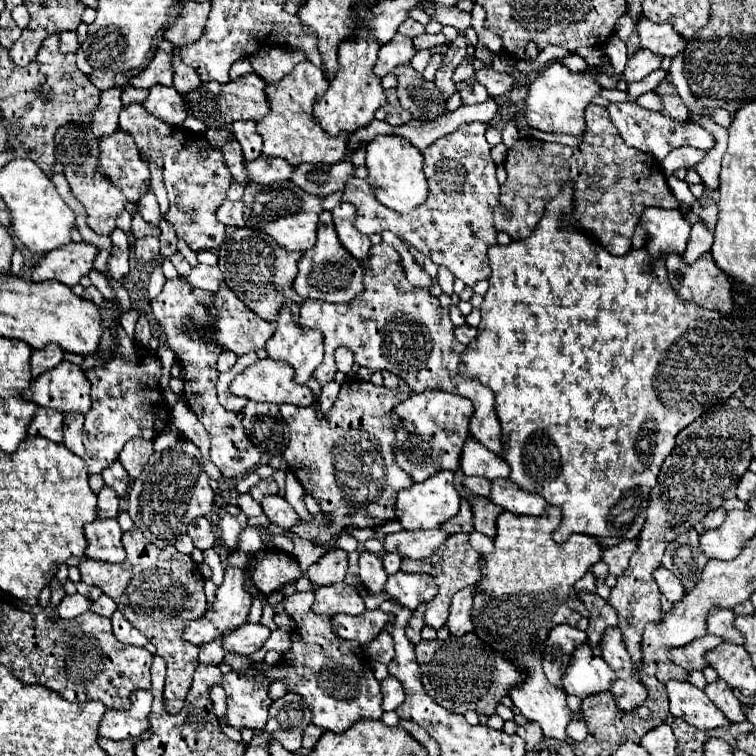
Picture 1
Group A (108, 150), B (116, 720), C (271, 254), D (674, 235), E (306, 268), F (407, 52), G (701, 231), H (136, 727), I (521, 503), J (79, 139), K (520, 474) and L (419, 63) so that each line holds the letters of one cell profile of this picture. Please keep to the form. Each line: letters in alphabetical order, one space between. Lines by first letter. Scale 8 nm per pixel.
A
B H
C
D
E
F
G
I
J
K
L

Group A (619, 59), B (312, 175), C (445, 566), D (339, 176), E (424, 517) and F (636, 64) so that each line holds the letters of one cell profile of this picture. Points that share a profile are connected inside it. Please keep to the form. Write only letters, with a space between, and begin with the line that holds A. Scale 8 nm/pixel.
A
B D
C
E
F

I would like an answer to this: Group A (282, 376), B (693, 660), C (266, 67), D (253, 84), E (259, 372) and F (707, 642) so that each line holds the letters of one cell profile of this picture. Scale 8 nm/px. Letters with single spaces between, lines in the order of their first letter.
A E
B F
C
D

